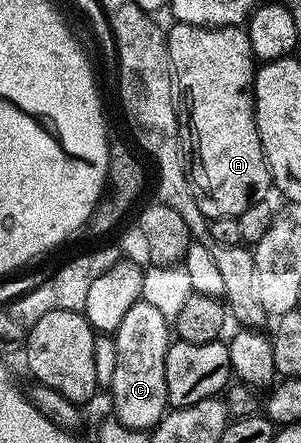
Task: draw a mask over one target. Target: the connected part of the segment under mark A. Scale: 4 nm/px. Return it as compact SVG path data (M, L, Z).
M172 23L172 28L166 29L167 45L169 46L169 58L171 59L171 70L175 78L175 82L180 93L187 95L187 116L185 112L185 124L191 127L191 160L189 156L189 175L191 184L193 185L193 194L197 198L197 206L201 206L201 214L207 216L208 221L217 218L225 218L226 216L239 217L245 210L249 210L249 206L253 206L261 198L265 198L265 194L272 191L273 181L271 172L267 169L267 159L263 153L261 146L261 138L257 134L257 122L255 121L255 69L257 61L255 55L251 52L251 43L247 37L246 31L239 26L220 26L217 28L202 28L201 26L193 26L192 24Z

